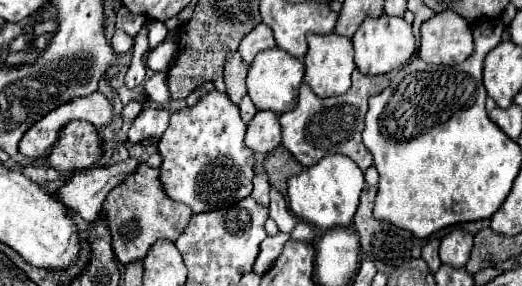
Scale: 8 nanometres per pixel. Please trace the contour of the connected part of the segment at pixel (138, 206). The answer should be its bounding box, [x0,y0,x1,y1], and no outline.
[101,164,193,264]

